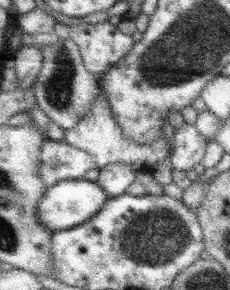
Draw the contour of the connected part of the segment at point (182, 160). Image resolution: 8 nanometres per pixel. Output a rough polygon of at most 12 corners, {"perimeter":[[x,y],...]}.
{"perimeter":[[194,125],[173,128],[172,170],[201,163],[206,143]]}

